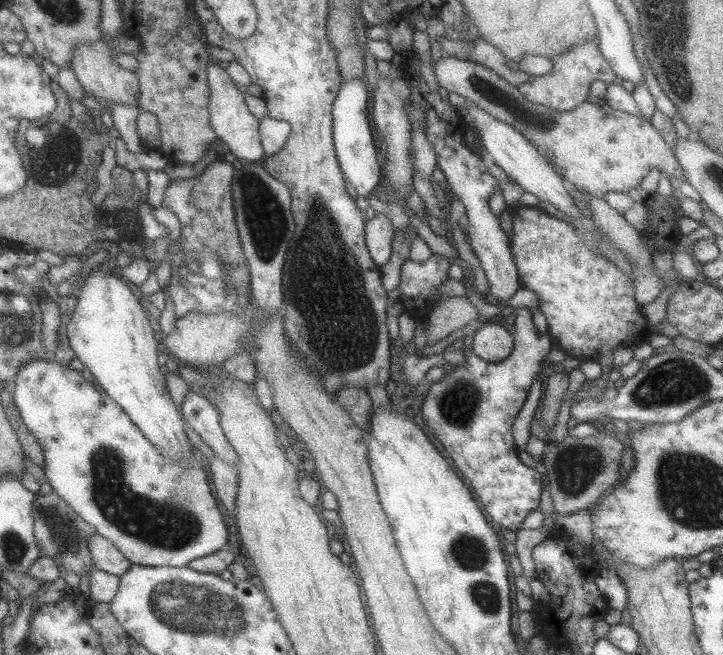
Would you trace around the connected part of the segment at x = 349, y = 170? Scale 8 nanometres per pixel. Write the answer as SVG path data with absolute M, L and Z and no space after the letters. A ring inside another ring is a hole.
M364 78L343 81L332 102L332 139L336 158L343 177L349 180L357 196L368 197L377 188L381 170L367 120L367 88Z

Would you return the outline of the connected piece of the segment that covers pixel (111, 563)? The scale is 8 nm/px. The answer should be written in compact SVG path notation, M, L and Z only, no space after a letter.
M97 533L89 538L89 553L93 559L93 568L103 570L103 572L113 574L113 576L121 576L131 566L121 551Z

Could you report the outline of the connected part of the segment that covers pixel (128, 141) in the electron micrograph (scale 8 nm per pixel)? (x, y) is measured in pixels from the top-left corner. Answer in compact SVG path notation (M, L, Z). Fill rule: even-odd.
M111 104L110 110L105 118L116 130L127 148L127 152L131 154L139 154L145 150L144 144L141 142L137 131L135 130L135 118L137 106L127 106L127 104Z

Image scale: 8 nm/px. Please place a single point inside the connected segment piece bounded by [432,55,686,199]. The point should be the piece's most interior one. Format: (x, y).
(596, 149)

